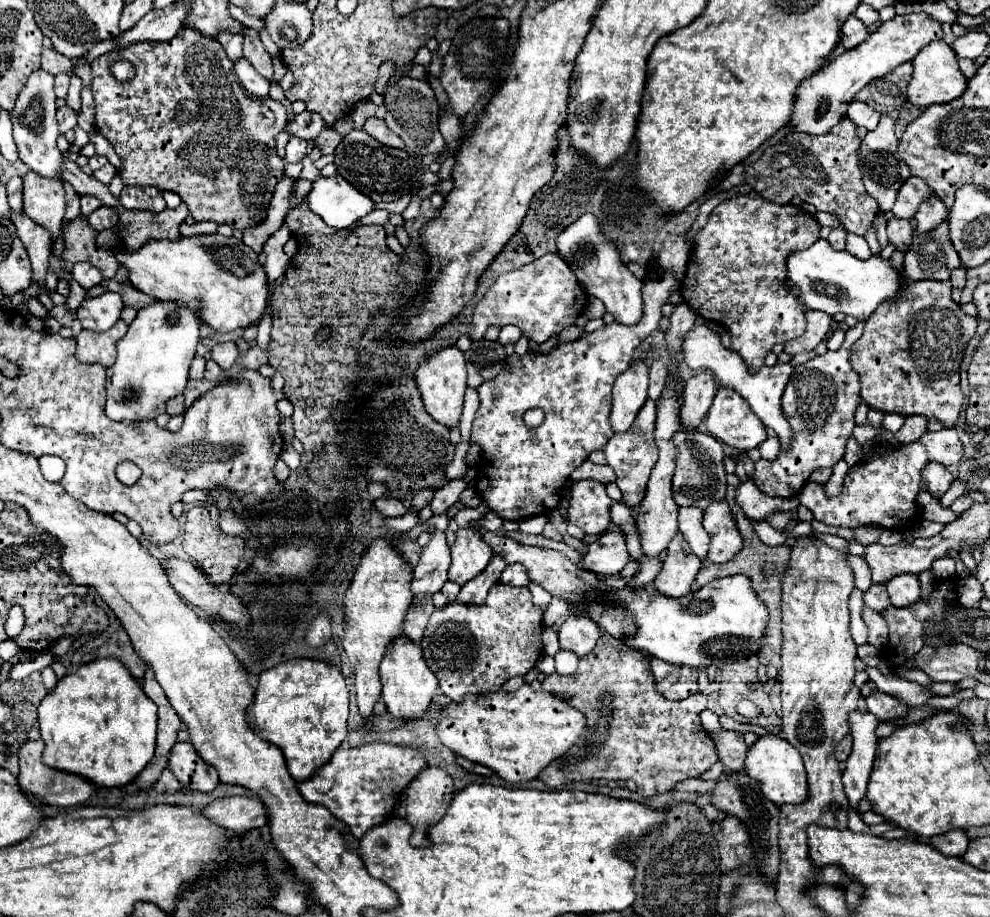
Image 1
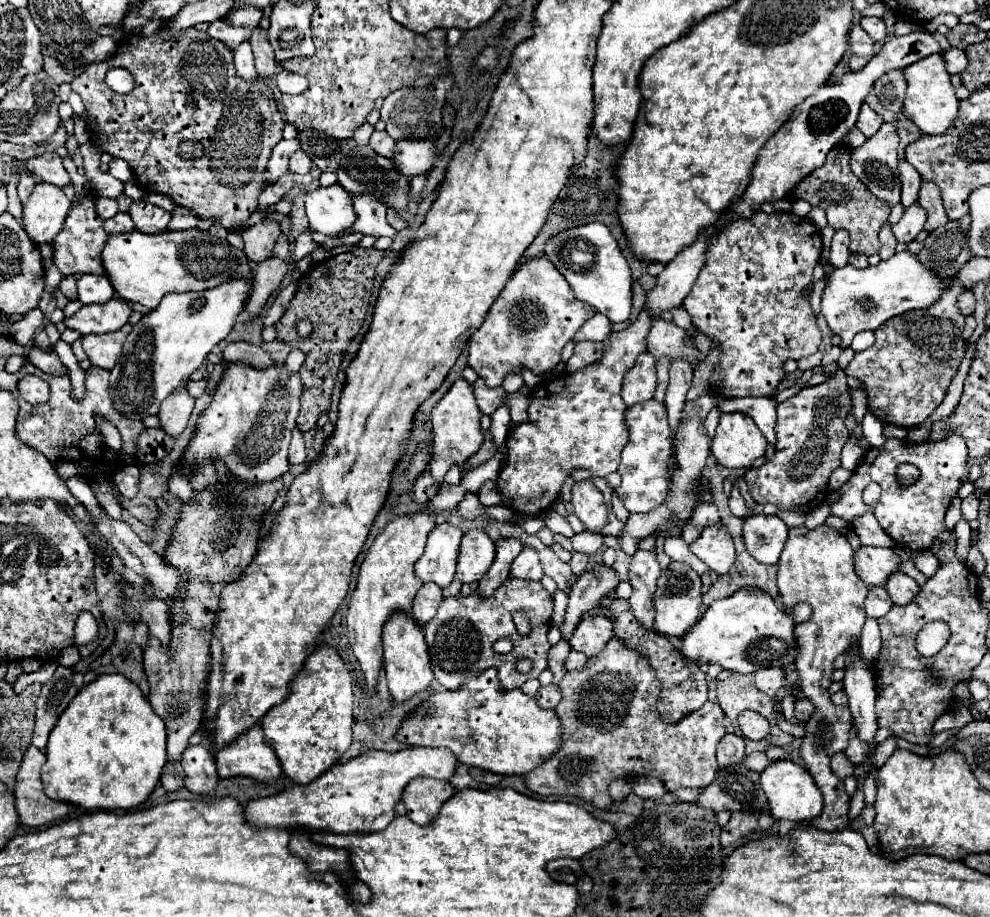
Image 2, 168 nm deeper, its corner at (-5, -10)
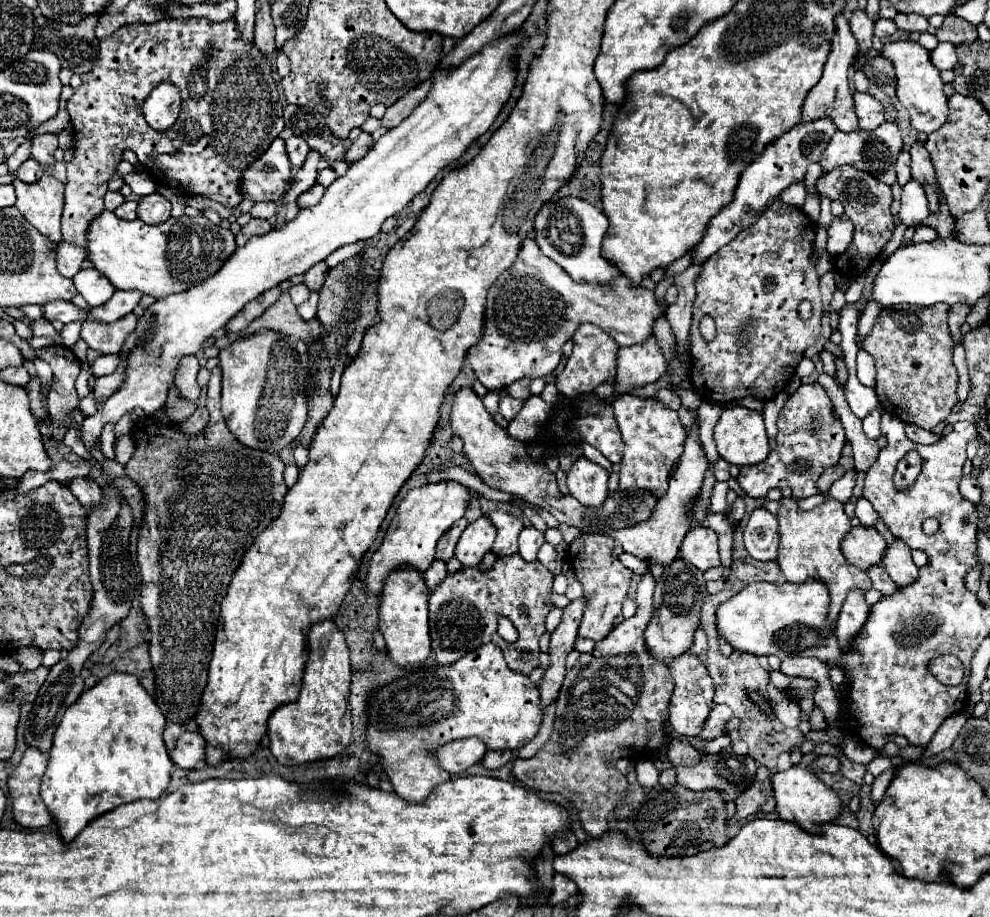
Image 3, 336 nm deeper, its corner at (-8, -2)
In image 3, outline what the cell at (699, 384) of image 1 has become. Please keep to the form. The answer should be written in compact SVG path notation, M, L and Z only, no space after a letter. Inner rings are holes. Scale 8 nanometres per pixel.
M679 408L679 418L683 422L683 426L691 428L691 434L685 442L685 452L683 458L679 458L679 462L675 464L675 470L671 474L669 480L669 490L667 494L659 500L655 512L651 514L651 518L647 522L623 528L623 530L611 530L609 536L615 538L617 542L621 542L623 550L641 558L647 564L661 564L661 566L669 566L673 560L679 558L679 546L687 534L687 530L691 528L691 500L699 494L699 488L703 484L703 476L707 470L707 460L705 454L699 446L699 428L695 426L693 420L693 410L689 408Z

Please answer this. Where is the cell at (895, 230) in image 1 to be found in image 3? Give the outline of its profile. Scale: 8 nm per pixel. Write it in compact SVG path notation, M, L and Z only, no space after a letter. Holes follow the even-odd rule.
M915 180L907 182L907 186L903 186L903 194L901 194L899 218L907 226L915 226L915 224L923 222L927 216L929 216L929 204L925 198L923 186Z

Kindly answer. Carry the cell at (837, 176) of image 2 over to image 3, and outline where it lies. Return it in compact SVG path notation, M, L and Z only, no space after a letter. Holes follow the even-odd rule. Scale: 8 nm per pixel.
M841 166L841 168L835 168L829 174L821 176L817 180L817 190L821 196L839 200L845 206L845 214L855 224L855 236L853 236L851 246L847 248L847 252L851 256L833 256L833 268L839 274L843 274L843 278L853 280L853 278L861 276L861 272L865 272L873 264L873 260L881 254L883 246L891 240L891 234L895 228L895 220L889 212L889 206L893 202L891 188L883 186L877 178L873 178L871 174L867 174L863 170L857 170L851 166Z

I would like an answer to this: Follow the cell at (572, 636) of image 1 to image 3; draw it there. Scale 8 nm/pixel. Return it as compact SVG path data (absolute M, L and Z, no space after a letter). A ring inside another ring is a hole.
M581 534L581 536L577 536L569 544L565 560L575 570L577 580L583 584L585 610L583 610L583 618L579 624L579 636L599 642L611 632L613 620L621 614L621 604L623 604L627 590L631 586L633 572L629 568L625 568L617 556L613 556L613 538L605 536L605 534Z

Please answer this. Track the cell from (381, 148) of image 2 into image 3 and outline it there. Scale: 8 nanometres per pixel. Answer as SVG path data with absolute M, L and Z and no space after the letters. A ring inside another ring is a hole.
M361 132L361 136L351 144L351 148L347 150L347 154L345 154L345 162L355 162L355 160L359 160L359 158L363 158L367 152L369 152L369 148L373 146L373 138L371 138L371 134L365 134L365 132Z

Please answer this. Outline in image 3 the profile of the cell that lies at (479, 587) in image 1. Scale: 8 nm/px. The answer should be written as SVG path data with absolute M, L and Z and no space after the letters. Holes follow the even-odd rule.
M491 510L489 512L491 522L497 528L497 538L493 544L493 552L501 556L511 556L517 552L517 536L523 530L523 522L517 516L511 516L501 510Z

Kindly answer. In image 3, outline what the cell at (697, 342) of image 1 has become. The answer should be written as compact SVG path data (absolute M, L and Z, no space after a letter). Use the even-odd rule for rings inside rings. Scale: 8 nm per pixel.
M525 238L513 266L509 270L505 270L499 276L499 280L495 280L493 286L489 288L487 304L485 304L483 338L477 346L473 346L469 350L467 358L477 374L477 380L487 390L507 388L509 384L513 384L519 378L533 380L533 378L543 378L543 376L551 374L561 360L563 344L567 340L571 340L573 332L583 322L597 324L619 346L631 346L631 344L639 344L639 342L647 340L647 336L653 332L655 318L659 318L663 314L665 314L665 308L655 302L653 292L643 286L633 288L627 276L621 274L619 278L615 278L615 286L611 286L611 290L603 290L603 286L587 286L587 282L579 284L579 282L571 280L571 276L563 268L555 266L555 262L551 262L551 258L547 258L539 250L539 246L535 244L533 238Z

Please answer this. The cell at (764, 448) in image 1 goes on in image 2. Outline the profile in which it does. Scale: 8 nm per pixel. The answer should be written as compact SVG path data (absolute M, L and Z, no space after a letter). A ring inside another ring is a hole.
M762 396L762 398L726 398L720 406L722 412L746 412L752 416L756 426L762 430L770 446L776 446L776 400Z

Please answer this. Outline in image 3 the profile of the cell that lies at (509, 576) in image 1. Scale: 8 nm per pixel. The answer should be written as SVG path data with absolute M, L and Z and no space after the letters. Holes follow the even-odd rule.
M525 526L525 530L519 534L519 554L527 560L527 562L535 562L537 560L537 552L543 544L543 534L539 530L535 530L533 526Z

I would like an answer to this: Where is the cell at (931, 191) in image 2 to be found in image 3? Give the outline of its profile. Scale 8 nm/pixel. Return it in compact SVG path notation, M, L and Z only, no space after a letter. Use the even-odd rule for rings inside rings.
M917 140L911 150L911 176L919 182L929 182L933 188L937 188L937 178L935 178L935 170L931 164L931 158L923 146L923 140Z

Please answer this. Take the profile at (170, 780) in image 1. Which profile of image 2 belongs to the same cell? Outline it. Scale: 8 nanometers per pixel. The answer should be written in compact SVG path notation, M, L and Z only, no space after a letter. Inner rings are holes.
M166 764L164 766L164 774L160 778L160 784L166 792L176 792L184 786L184 772L182 772L182 766L176 764L176 766L170 766Z

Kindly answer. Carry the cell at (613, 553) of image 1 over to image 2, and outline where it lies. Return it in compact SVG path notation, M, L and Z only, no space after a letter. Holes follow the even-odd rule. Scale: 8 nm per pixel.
M598 564L592 570L578 576L576 584L570 590L570 602L568 602L568 608L566 608L566 620L564 620L564 624L560 628L562 636L570 638L572 630L580 622L582 614L596 608L598 602L604 596L608 596L610 592L616 590L618 582L620 582L620 574L614 568L606 566L606 564Z

